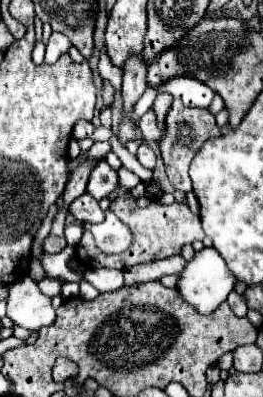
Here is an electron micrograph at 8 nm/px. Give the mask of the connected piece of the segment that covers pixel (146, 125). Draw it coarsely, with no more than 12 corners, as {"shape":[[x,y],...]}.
{"shape":[[149,109],[139,119],[139,131],[145,141],[157,141],[155,111]]}

